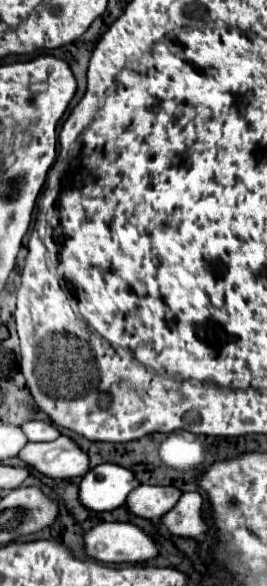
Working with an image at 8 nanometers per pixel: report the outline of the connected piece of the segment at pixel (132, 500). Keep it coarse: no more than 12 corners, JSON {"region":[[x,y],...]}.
{"region":[[174,486],[132,490],[124,506],[134,516],[154,520],[174,508],[182,492]]}

